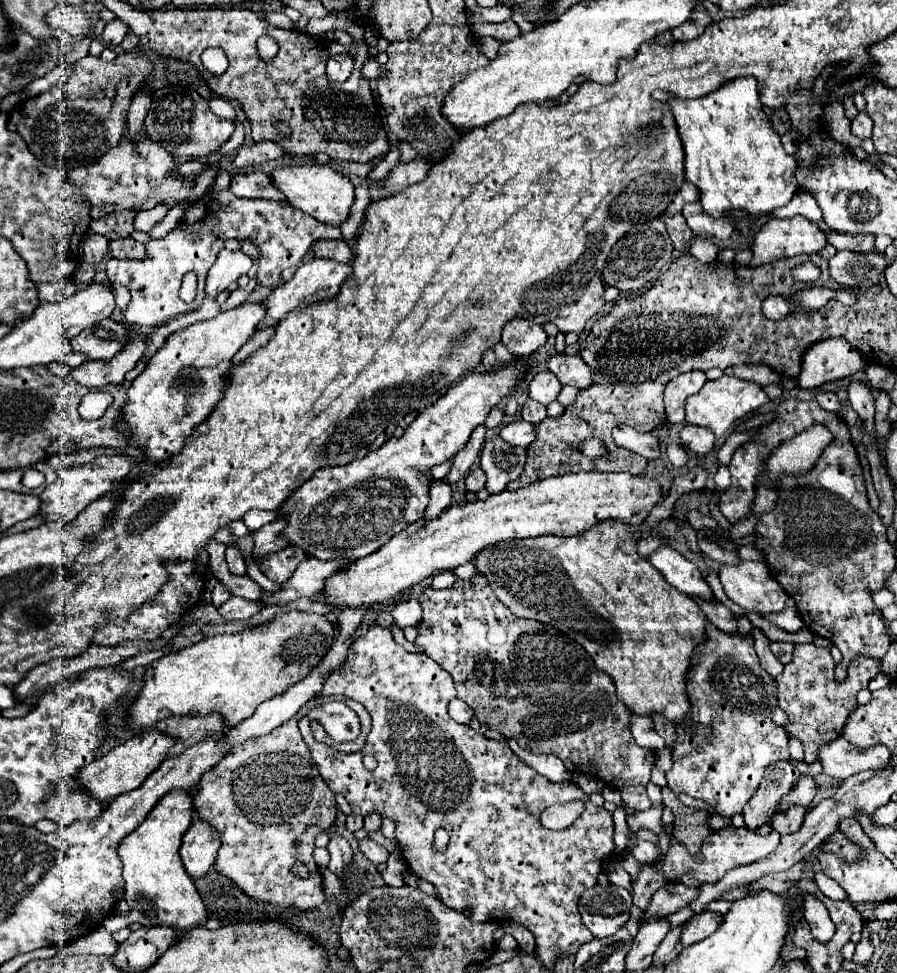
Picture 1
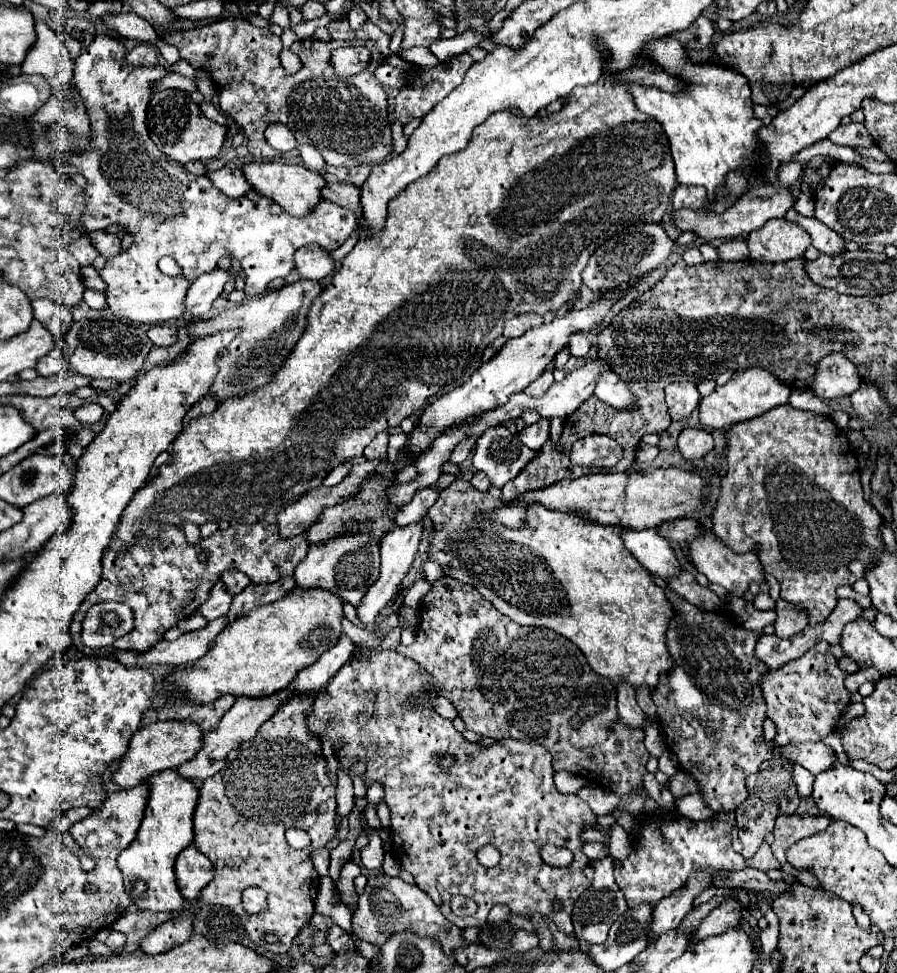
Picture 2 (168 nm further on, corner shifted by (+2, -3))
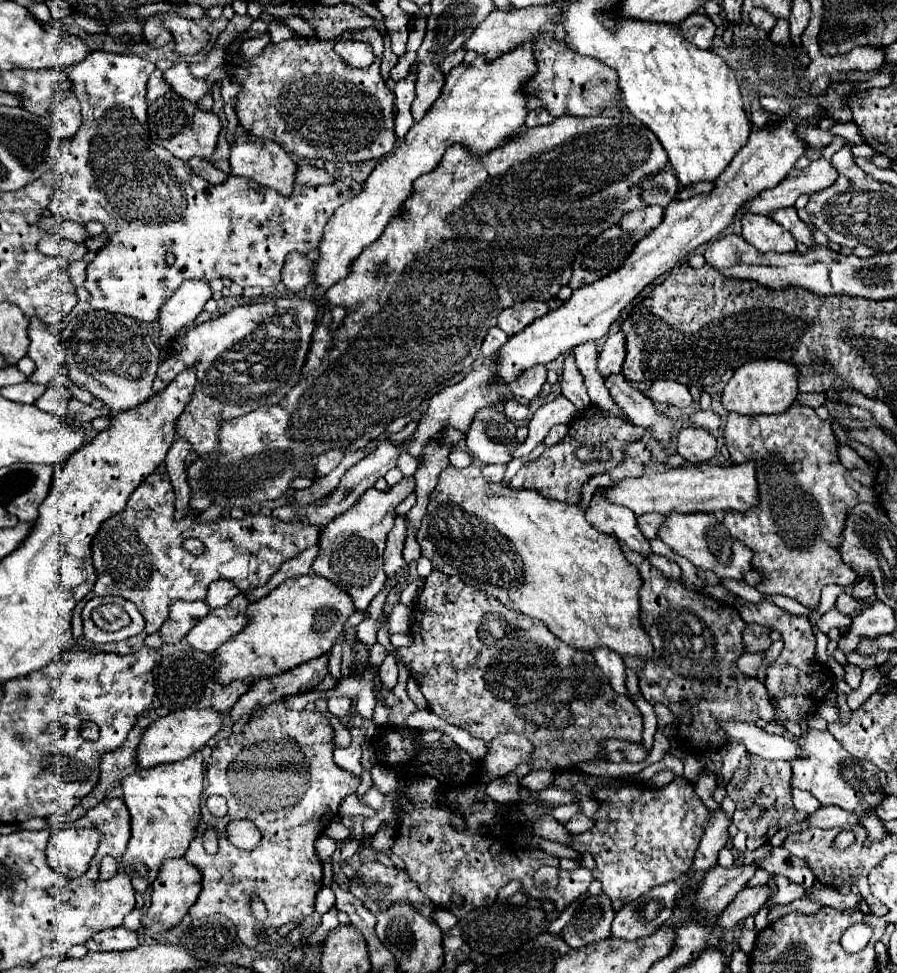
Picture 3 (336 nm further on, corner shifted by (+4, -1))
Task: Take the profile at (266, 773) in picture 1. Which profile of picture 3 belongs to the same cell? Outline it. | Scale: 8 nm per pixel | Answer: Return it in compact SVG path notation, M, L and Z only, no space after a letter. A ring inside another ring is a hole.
M285 700L255 712L239 734L223 738L213 748L205 774L207 788L201 794L201 820L185 854L185 860L203 872L203 890L189 908L193 920L223 912L235 928L241 928L241 942L247 948L267 954L283 946L285 940L277 932L283 924L301 920L313 912L315 896L321 888L321 862L317 860L313 844L321 830L327 828L327 822L337 818L341 800L359 786L355 774L333 762L333 750L329 720L317 710L289 710ZM211 794L227 798L229 812L225 818L215 818L207 810L205 800ZM237 818L247 818L261 830L263 838L257 848L239 850L227 842L225 826ZM207 826L219 830L219 852L215 856L209 856L201 844ZM253 892L269 910L269 918L263 924L259 924L249 910L249 894ZM261 930L269 934L267 944L257 942Z

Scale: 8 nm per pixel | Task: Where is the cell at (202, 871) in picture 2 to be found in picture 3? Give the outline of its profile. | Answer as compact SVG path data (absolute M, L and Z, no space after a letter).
M171 858L165 860L161 866L161 872L157 880L153 882L153 894L151 894L151 906L147 910L147 916L143 920L143 926L151 936L159 934L161 930L167 930L171 926L181 924L181 918L187 914L187 910L195 904L197 896L201 892L201 872L193 864L189 864L185 858Z

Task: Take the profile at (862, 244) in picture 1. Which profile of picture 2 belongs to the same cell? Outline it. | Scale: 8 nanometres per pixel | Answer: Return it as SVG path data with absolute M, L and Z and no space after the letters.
M793 208L785 214L785 218L787 218L789 222L793 222L793 224L799 224L799 226L811 236L813 246L815 246L819 252L829 254L829 256L843 252L843 242L841 242L841 238L837 238L837 234L833 234L833 230L829 230L825 224L817 222L815 218L805 218L805 216L797 214Z

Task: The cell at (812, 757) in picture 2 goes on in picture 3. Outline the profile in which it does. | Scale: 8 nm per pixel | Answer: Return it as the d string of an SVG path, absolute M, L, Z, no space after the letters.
M725 722L723 724L727 740L729 742L741 742L745 744L749 754L757 754L761 758L771 758L771 760L797 760L799 756L807 756L797 742L785 738L785 736L775 736L767 734L765 730L757 728L755 724L745 724L745 722Z

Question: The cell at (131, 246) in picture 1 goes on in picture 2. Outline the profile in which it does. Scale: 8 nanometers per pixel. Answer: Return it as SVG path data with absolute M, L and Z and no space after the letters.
M103 230L99 232L87 232L91 244L99 250L99 254L103 254L105 258L113 258L119 254L119 248L121 248L121 242L115 234L107 234Z

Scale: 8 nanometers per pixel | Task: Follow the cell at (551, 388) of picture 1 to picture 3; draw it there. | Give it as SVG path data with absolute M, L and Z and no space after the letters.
M535 366L535 368L523 372L515 382L511 382L509 388L511 388L515 398L533 400L535 396L539 396L545 380L547 380L547 368L545 366Z

